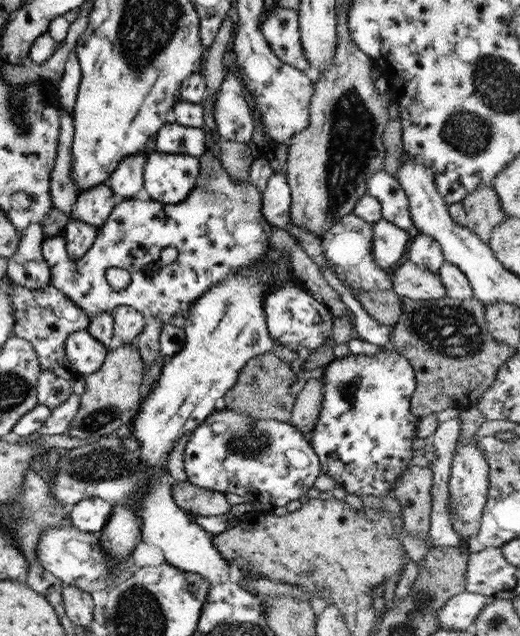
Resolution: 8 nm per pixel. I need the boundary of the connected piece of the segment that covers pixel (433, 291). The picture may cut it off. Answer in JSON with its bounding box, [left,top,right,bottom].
[391,261,447,301]

